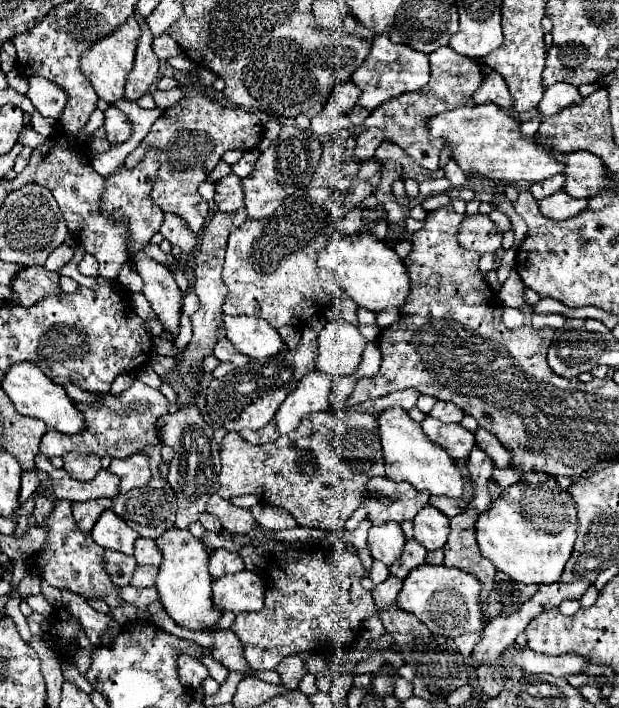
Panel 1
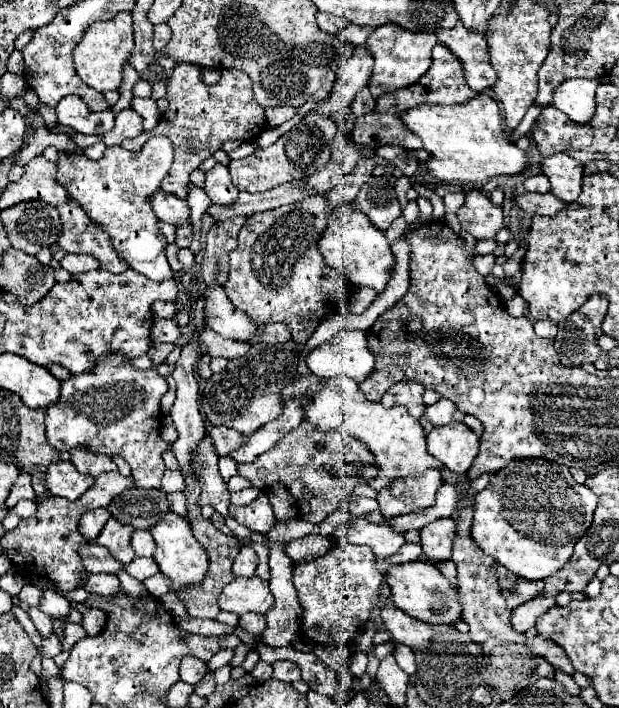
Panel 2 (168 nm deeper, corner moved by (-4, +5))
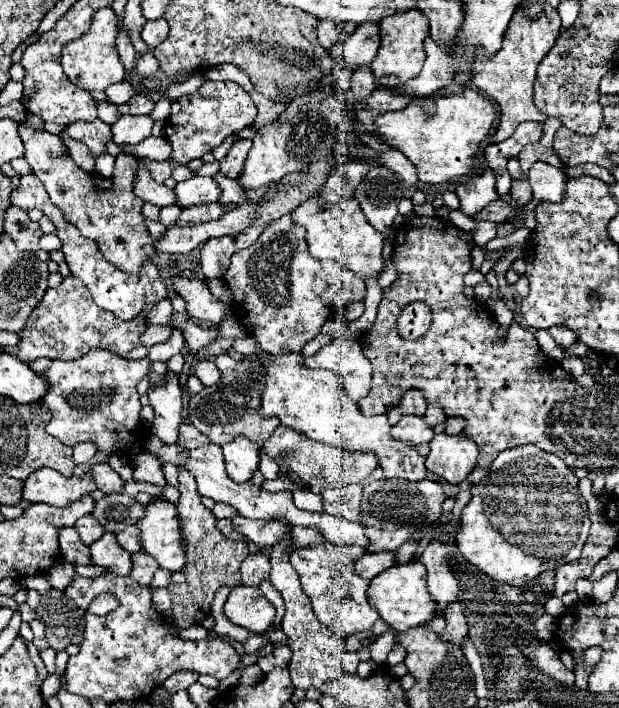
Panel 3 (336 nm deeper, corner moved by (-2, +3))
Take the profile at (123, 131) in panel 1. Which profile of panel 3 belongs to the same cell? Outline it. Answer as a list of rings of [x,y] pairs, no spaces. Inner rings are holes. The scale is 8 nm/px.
[[[125,114],[121,116],[113,126],[113,142],[115,144],[139,144],[147,136],[151,136],[153,120],[151,116],[131,116]]]

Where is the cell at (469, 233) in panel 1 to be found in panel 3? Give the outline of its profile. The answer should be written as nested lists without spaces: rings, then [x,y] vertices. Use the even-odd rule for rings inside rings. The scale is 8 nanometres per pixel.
[[[483,168],[475,178],[467,178],[467,182],[459,182],[455,194],[461,200],[461,212],[473,218],[481,212],[489,202],[497,200],[495,190],[495,174],[491,168]]]

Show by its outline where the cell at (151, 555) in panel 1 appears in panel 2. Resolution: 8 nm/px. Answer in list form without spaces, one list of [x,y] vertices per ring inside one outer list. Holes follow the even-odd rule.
[[[135,530],[131,536],[131,546],[137,556],[153,556],[155,540],[147,530]]]

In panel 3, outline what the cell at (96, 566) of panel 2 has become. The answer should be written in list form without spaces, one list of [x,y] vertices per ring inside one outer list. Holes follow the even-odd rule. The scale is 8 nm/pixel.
[[[71,526],[71,528],[63,528],[59,532],[59,548],[61,554],[67,562],[77,562],[77,564],[91,564],[89,558],[89,548],[79,540],[79,532]]]

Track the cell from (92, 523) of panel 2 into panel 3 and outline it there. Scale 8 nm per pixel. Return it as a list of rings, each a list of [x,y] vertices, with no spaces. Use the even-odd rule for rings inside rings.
[[[87,514],[87,516],[83,516],[83,518],[79,518],[77,520],[77,524],[75,524],[75,528],[79,530],[79,536],[81,536],[81,542],[83,544],[93,544],[95,540],[99,540],[103,534],[105,534],[105,530],[103,530],[103,526],[99,526],[99,522],[93,518],[93,514]]]

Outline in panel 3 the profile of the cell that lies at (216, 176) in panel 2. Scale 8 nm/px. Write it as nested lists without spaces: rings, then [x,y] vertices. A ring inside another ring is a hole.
[[[193,176],[191,180],[185,182],[177,182],[175,184],[175,202],[177,206],[185,208],[185,206],[193,206],[193,204],[209,204],[209,202],[217,202],[219,200],[219,186],[207,176],[207,178],[199,178]]]

